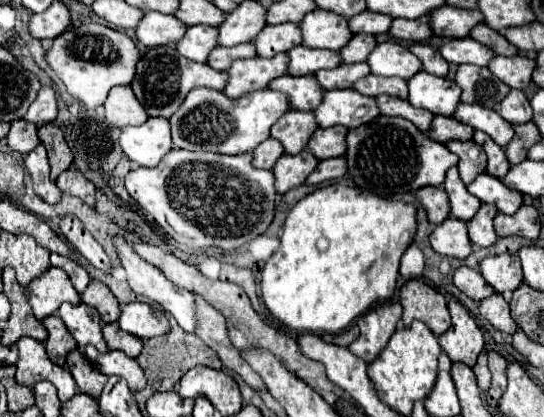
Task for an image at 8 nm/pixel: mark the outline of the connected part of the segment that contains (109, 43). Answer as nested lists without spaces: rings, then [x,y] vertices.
[[[87,23],[77,29],[65,31],[53,41],[53,47],[49,49],[47,57],[49,65],[65,83],[67,91],[75,99],[83,101],[89,109],[103,105],[113,87],[129,85],[135,77],[135,67],[139,59],[139,49],[131,37],[99,23]]]

